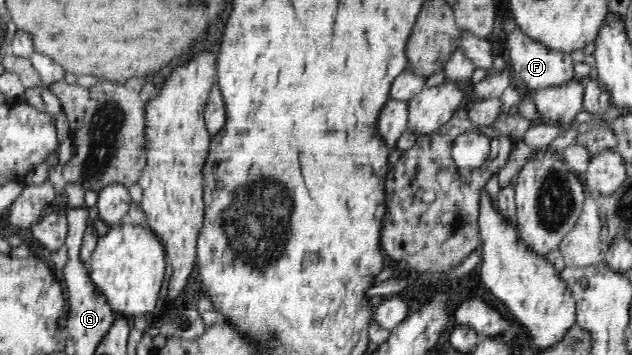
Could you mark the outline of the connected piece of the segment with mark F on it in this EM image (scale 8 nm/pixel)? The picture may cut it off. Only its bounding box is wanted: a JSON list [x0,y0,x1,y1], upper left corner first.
[503,18,575,89]

